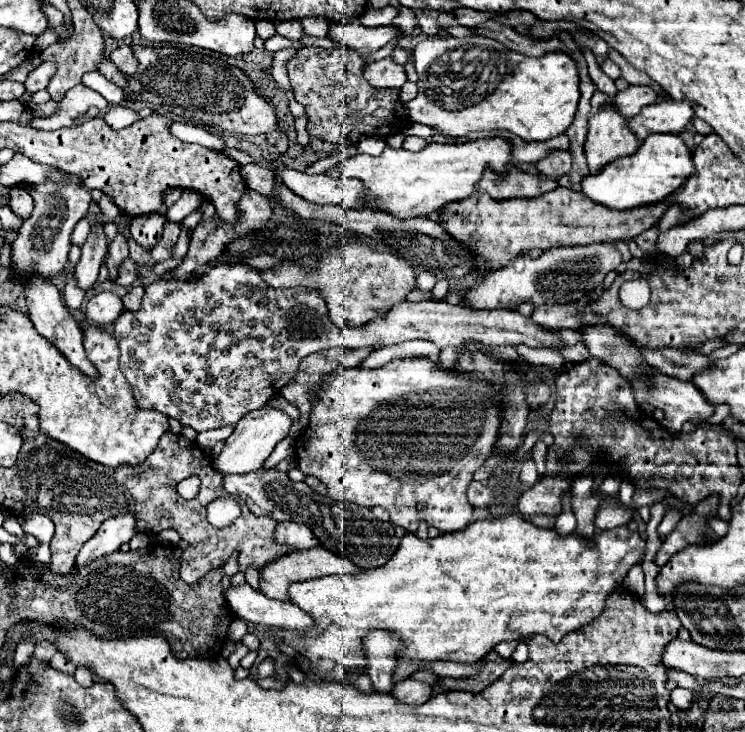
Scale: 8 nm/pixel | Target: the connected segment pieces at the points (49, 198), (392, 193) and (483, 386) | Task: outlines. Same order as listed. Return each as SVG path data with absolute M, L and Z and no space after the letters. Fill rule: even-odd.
M54 170L52 180L48 180L48 184L28 184L26 190L34 200L34 210L32 218L28 218L20 226L18 238L10 248L12 270L20 276L40 274L44 278L52 278L54 274L62 272L68 262L72 228L86 216L92 196L82 182L70 182L64 170Z
M484 138L484 140L464 142L464 144L434 144L434 142L430 142L420 152L408 152L402 148L396 150L396 148L386 146L380 156L356 154L356 156L350 156L346 162L332 166L330 170L326 170L326 174L332 178L340 178L340 180L358 178L364 184L362 196L364 196L364 202L368 204L368 208L390 212L392 216L406 220L406 218L414 218L414 216L430 216L430 214L438 212L442 206L446 206L448 202L468 198L476 190L476 182L482 178L482 172L486 170L486 166L492 166L496 172L502 174L506 170L506 166L510 164L510 160L512 160L512 146L504 138Z
M402 358L402 360L392 360L388 364L384 364L382 368L376 370L366 370L366 368L336 368L336 372L332 372L332 376L326 376L326 384L316 388L314 398L312 398L312 412L308 426L295 439L296 458L298 458L298 468L306 474L306 476L314 476L318 478L326 490L328 496L332 496L334 500L342 500L342 502L354 502L360 506L382 506L390 512L390 522L394 522L394 526L402 526L408 532L416 532L420 522L428 522L428 526L434 526L442 532L458 532L464 530L470 522L472 522L472 504L468 504L468 484L472 482L472 474L486 462L488 456L492 456L494 452L494 444L498 438L498 428L500 428L500 400L496 396L496 390L492 388L492 384L488 382L480 382L480 380L470 380L468 376L456 374L456 372L442 372L438 368L438 364L430 362L428 358ZM424 502L426 508L420 510L418 504Z

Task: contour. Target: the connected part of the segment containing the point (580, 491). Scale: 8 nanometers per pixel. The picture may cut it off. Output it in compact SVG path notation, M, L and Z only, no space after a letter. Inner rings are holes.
M580 474L574 484L572 484L572 512L576 516L576 530L580 532L580 536L594 536L596 528L594 528L594 516L596 516L596 508L598 508L598 498L592 496L592 484L594 478L590 474Z

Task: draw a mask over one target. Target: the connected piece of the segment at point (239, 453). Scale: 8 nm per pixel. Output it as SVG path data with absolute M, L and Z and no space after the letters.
M264 406L256 412L250 412L236 424L236 430L226 440L222 452L212 458L212 468L224 476L226 474L248 474L252 470L258 470L258 468L262 468L264 460L272 454L274 446L282 438L288 436L288 430L290 430L290 416L286 416L284 412L280 412L276 408Z

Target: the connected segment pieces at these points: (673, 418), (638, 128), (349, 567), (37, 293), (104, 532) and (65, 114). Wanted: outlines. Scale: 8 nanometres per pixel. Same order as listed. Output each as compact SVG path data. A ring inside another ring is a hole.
M660 372L654 376L652 390L636 384L636 380L630 380L630 386L634 390L636 404L650 404L652 408L658 408L666 414L666 426L670 432L680 432L684 422L694 418L708 418L714 412L712 404L700 396L700 390L692 382L672 380Z
M672 98L644 106L640 114L628 120L630 130L642 142L648 134L680 134L694 116L692 102L676 102Z
M322 546L310 548L310 550L296 550L290 552L288 556L282 556L280 560L272 560L272 564L264 566L260 572L260 590L268 596L268 598L276 598L276 600L288 600L288 584L290 582L304 582L310 578L320 578L320 576L332 576L332 574L358 574L360 568L356 568L352 562L324 550Z
M32 280L32 284L20 284L22 288L22 294L26 298L26 306L28 306L28 314L30 314L30 320L34 322L38 334L42 334L46 340L50 340L66 358L70 364L74 364L76 368L80 368L84 374L88 376L96 376L96 368L94 364L86 358L86 352L84 352L84 346L82 346L82 332L80 332L80 326L78 322L74 320L74 316L66 310L62 298L60 298L60 292L58 288L50 282L50 280Z
M126 512L120 516L112 516L106 522L102 522L100 530L92 540L84 544L80 554L76 556L74 572L88 562L96 560L98 556L106 556L116 552L124 542L130 542L130 538L136 534L136 516L134 512Z
M78 84L76 88L68 90L62 102L58 102L58 110L52 116L38 118L32 124L38 130L58 130L62 126L72 126L78 118L82 118L84 112L96 106L96 96L100 94L86 88L84 84Z

